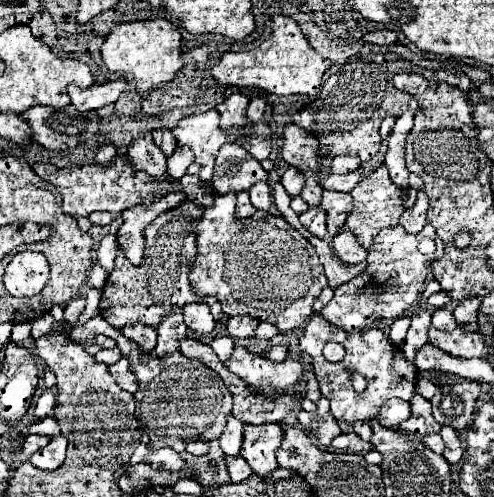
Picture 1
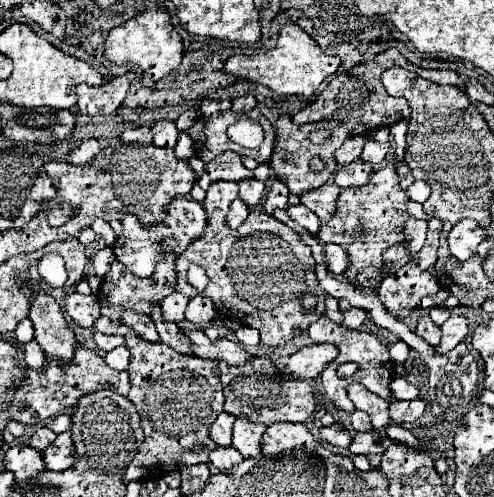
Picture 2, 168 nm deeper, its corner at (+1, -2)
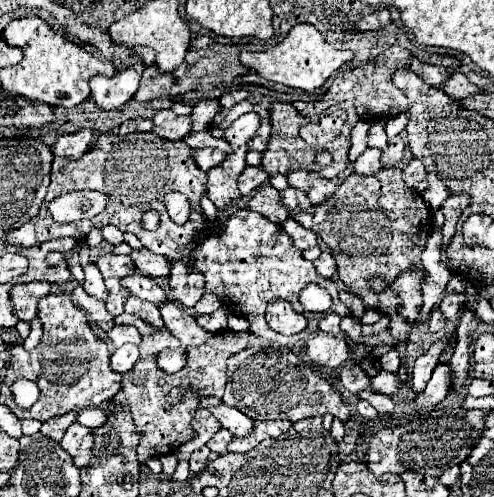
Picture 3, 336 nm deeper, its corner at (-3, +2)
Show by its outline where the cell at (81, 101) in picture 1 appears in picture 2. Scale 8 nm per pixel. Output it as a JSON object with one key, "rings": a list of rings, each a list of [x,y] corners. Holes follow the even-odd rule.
{"rings":[[[127,72],[97,88],[79,84],[75,88],[75,94],[79,98],[77,110],[81,114],[89,114],[89,116],[105,116],[105,114],[115,112],[123,104],[131,80],[133,80],[133,72]]]}

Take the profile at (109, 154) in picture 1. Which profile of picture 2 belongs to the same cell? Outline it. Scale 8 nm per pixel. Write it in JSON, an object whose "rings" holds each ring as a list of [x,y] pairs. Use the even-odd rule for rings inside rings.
{"rings":[[[85,140],[79,148],[75,148],[69,156],[67,156],[67,162],[73,162],[73,164],[85,164],[85,162],[91,162],[97,154],[99,154],[99,142],[97,140]]]}

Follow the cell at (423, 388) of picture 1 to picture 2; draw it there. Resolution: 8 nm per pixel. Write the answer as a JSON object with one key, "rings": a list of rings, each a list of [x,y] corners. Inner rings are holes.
{"rings":[[[395,378],[393,384],[391,384],[391,392],[397,400],[415,400],[415,398],[419,398],[421,388],[407,382],[405,378]]]}

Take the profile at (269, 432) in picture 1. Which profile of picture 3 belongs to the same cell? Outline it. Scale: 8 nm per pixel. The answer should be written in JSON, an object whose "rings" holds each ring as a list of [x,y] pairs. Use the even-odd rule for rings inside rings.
{"rings":[[[219,404],[219,406],[211,406],[209,412],[213,412],[213,416],[221,422],[221,426],[227,428],[233,436],[247,436],[253,430],[253,420],[243,412],[239,412],[237,408]]]}

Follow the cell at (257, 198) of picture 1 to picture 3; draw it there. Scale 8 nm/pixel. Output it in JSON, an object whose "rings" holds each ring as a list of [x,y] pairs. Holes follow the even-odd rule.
{"rings":[[[247,166],[243,170],[243,174],[239,176],[239,190],[243,196],[251,196],[257,188],[261,188],[261,184],[265,184],[269,180],[267,172],[263,172],[263,168],[255,168],[255,166]]]}

